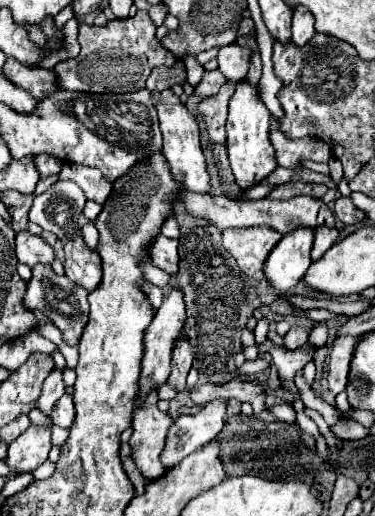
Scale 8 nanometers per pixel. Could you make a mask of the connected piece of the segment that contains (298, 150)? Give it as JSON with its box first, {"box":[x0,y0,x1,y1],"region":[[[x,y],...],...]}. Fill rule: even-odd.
{"box":[271,119,331,169],"region":[[[271,119],[271,143],[277,151],[277,163],[291,169],[291,167],[301,167],[303,161],[329,161],[331,159],[331,147],[329,151],[321,151],[323,143],[319,139],[303,137],[303,139],[287,139],[279,129],[277,129],[277,119]]]}

